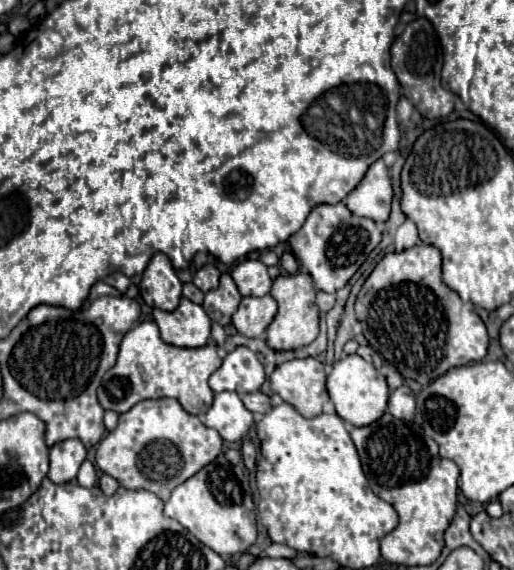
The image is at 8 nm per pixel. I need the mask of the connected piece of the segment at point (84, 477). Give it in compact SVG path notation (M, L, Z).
M90 461L82 463L80 473L78 473L78 483L82 487L94 487L96 485L96 471L94 471L94 465Z

